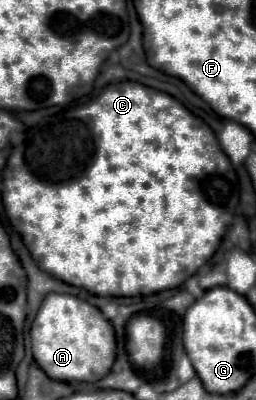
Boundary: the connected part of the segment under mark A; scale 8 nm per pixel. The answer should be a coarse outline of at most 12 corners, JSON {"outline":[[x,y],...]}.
{"outline":[[49,293],[31,325],[37,365],[99,381],[115,361],[101,311]]}

